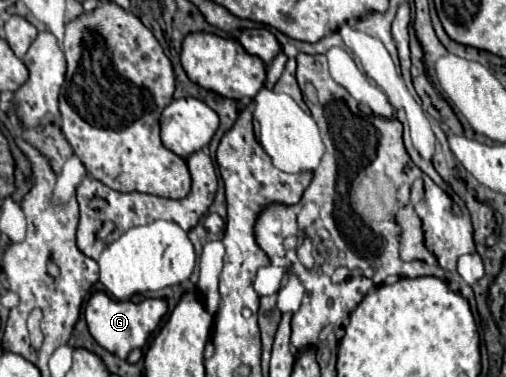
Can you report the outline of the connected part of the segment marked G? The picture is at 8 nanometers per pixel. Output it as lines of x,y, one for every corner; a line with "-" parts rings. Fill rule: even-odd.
95,291
85,307
89,333
103,349
107,349
119,359
127,359
127,355
133,349
143,349
149,337
153,335
153,331
159,327
165,313
167,313
167,301
163,297
133,303
133,301
115,301
105,291

